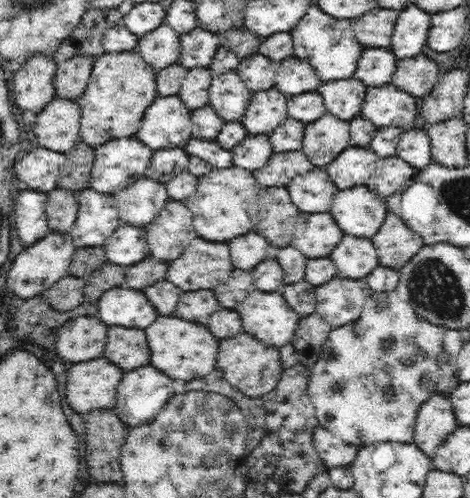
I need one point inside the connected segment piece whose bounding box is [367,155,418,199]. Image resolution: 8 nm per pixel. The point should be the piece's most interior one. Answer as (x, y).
(393, 174)

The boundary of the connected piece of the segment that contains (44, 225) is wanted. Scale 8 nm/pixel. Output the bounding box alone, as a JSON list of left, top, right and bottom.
[14,190,51,247]

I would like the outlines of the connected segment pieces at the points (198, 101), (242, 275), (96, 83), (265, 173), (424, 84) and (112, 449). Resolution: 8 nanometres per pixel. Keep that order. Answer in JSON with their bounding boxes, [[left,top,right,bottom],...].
[[178,67,213,111],[216,269,256,308],[77,50,159,148],[254,151,314,188],[391,53,441,97],[84,408,129,482]]

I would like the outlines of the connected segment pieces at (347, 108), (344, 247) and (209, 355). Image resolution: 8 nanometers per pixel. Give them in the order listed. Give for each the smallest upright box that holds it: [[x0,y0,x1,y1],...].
[[318,77,368,121],[329,234,379,279],[146,316,218,382]]

